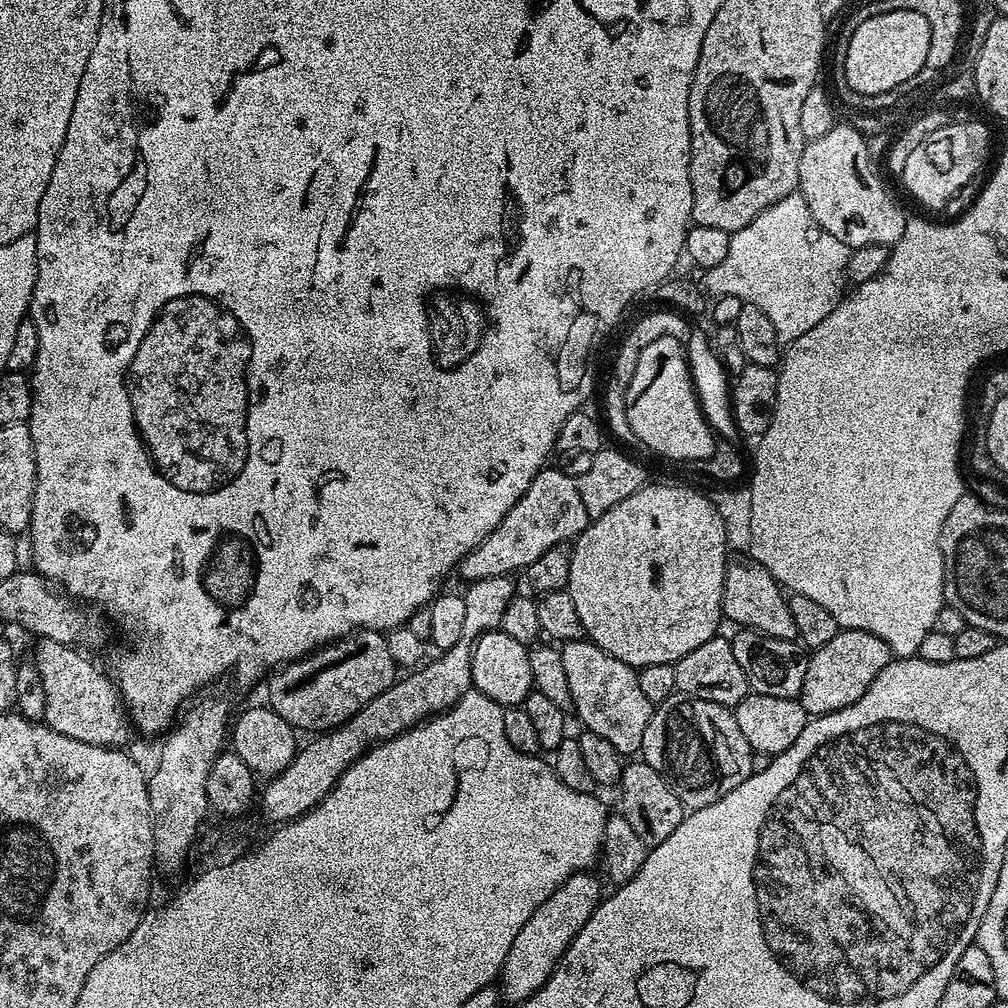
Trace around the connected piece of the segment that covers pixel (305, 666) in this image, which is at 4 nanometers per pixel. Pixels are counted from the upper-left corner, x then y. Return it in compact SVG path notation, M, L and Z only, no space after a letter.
M362 628L317 648L311 656L293 660L273 671L267 677L267 703L286 718L293 729L323 734L345 724L397 679L398 667L390 654L387 635L372 628Z

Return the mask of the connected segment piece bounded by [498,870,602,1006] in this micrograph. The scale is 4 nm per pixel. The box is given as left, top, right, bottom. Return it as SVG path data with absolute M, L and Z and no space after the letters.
M585 870L566 878L566 882L562 882L558 890L554 890L554 894L550 894L550 898L546 898L546 902L542 902L530 918L526 918L526 926L518 930L518 938L514 938L498 977L499 991L507 1003L509 1000L512 1006L519 1005L520 1001L533 996L548 981L578 930L582 930L590 914L594 914L602 899L602 891L592 874Z

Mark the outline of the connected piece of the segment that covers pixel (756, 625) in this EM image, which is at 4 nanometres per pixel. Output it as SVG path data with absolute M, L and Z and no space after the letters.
M751 558L745 560L729 559L728 569L724 575L724 589L722 590L723 615L728 616L740 628L753 628L774 638L795 641L797 639L794 617L790 614L788 596L785 589L762 566Z

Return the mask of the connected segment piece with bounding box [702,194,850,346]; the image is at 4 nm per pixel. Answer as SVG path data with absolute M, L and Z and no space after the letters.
M793 194L774 202L762 214L758 214L742 230L731 233L730 250L726 259L719 266L707 269L703 273L703 287L709 297L736 296L746 304L758 306L770 322L774 322L781 345L793 344L806 330L812 330L840 305L846 295L846 262L849 249L834 234L822 230L818 222L814 222L814 214L810 214L810 206L806 206L803 196Z

